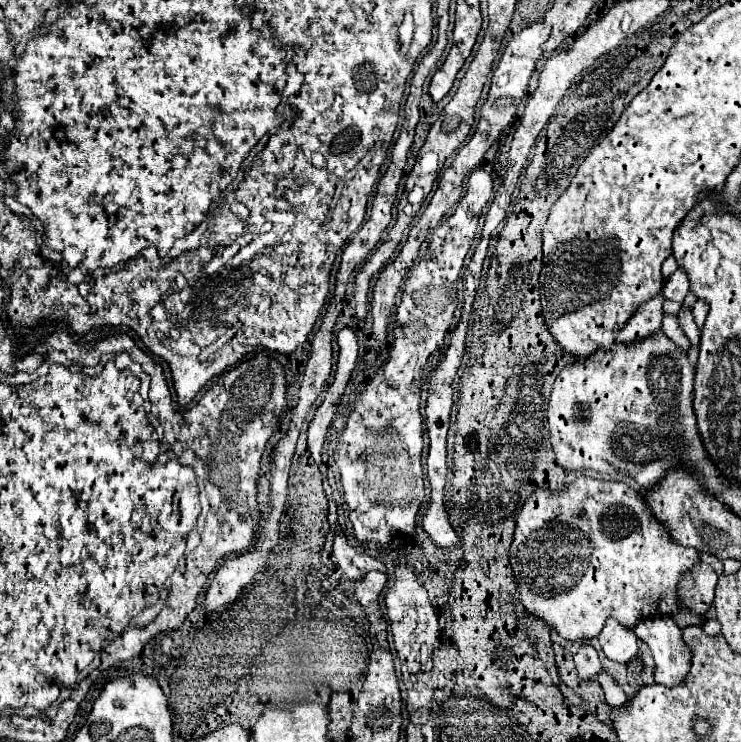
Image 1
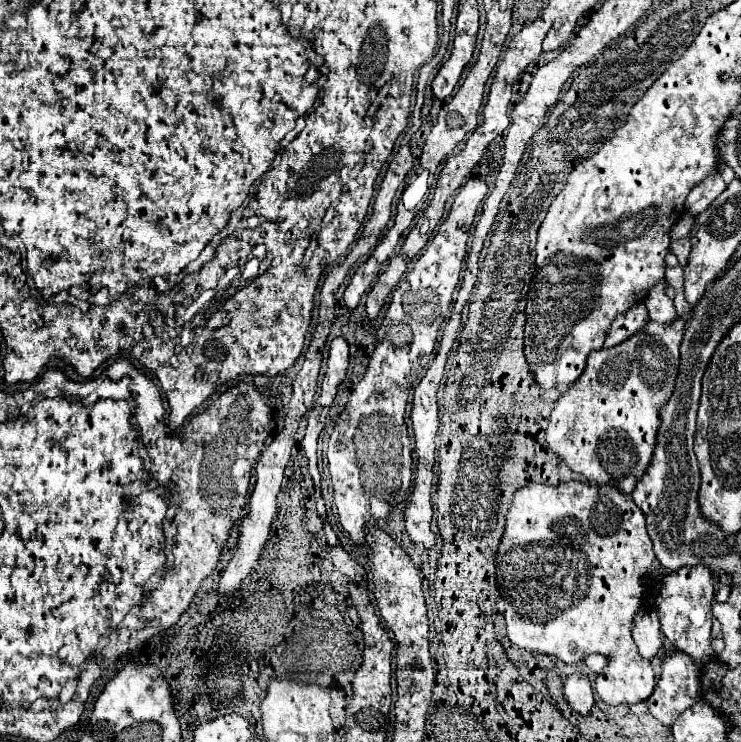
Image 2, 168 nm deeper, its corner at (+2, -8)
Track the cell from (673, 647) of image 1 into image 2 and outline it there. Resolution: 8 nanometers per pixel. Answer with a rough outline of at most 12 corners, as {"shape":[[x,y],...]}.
{"shape":[[663,655],[647,707],[663,725],[701,699],[691,657]]}

